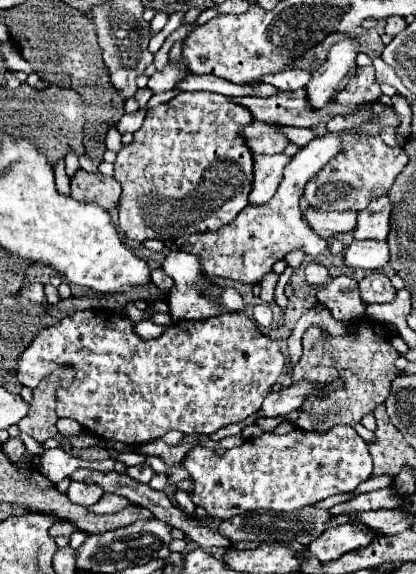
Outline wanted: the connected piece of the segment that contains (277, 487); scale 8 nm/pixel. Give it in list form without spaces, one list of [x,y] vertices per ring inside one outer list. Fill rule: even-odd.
[[[334,425],[326,433],[294,429],[286,435],[276,435],[266,431],[256,439],[246,439],[240,447],[228,449],[224,455],[218,455],[208,447],[196,445],[186,453],[180,467],[190,473],[192,491],[188,491],[188,495],[194,505],[204,507],[210,519],[224,521],[242,511],[294,511],[314,505],[336,493],[350,493],[362,481],[372,477],[372,455],[368,451],[368,443],[350,425]]]

